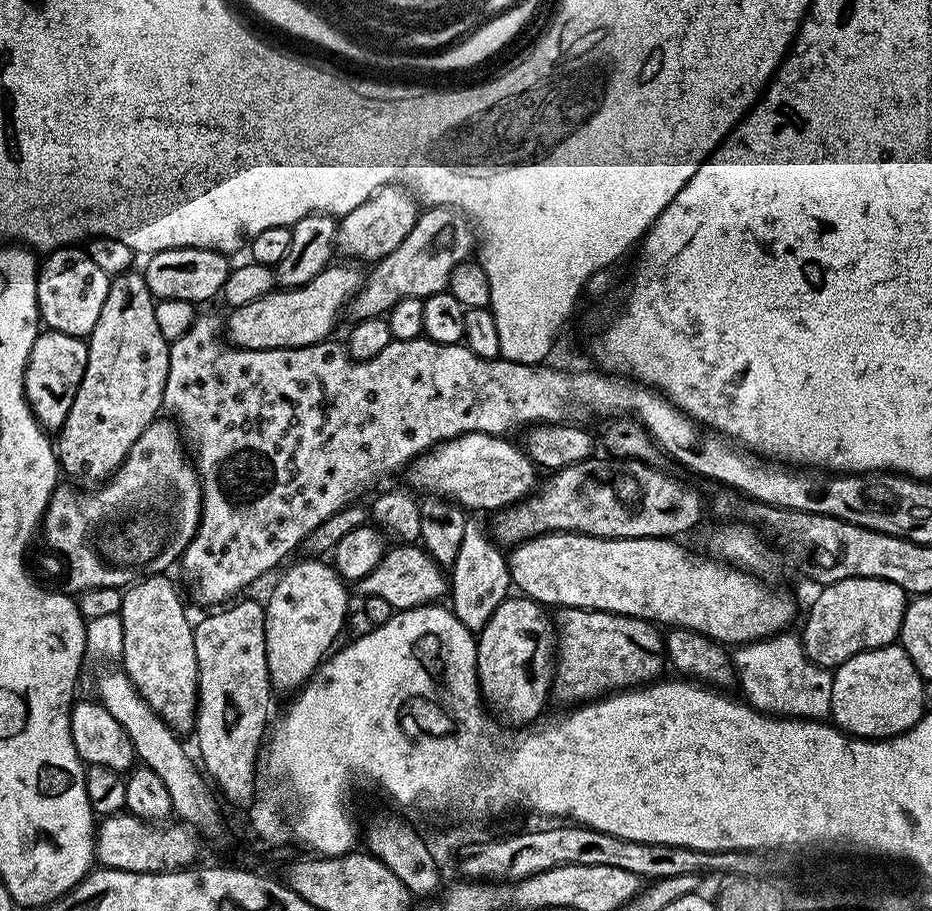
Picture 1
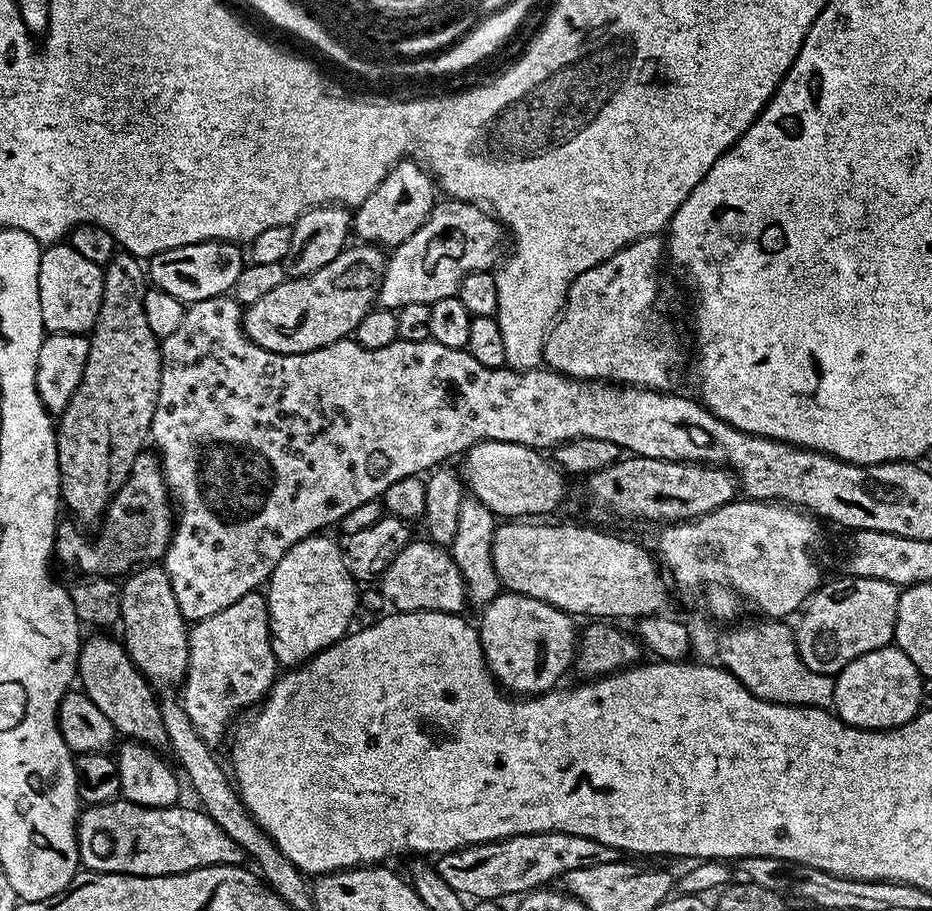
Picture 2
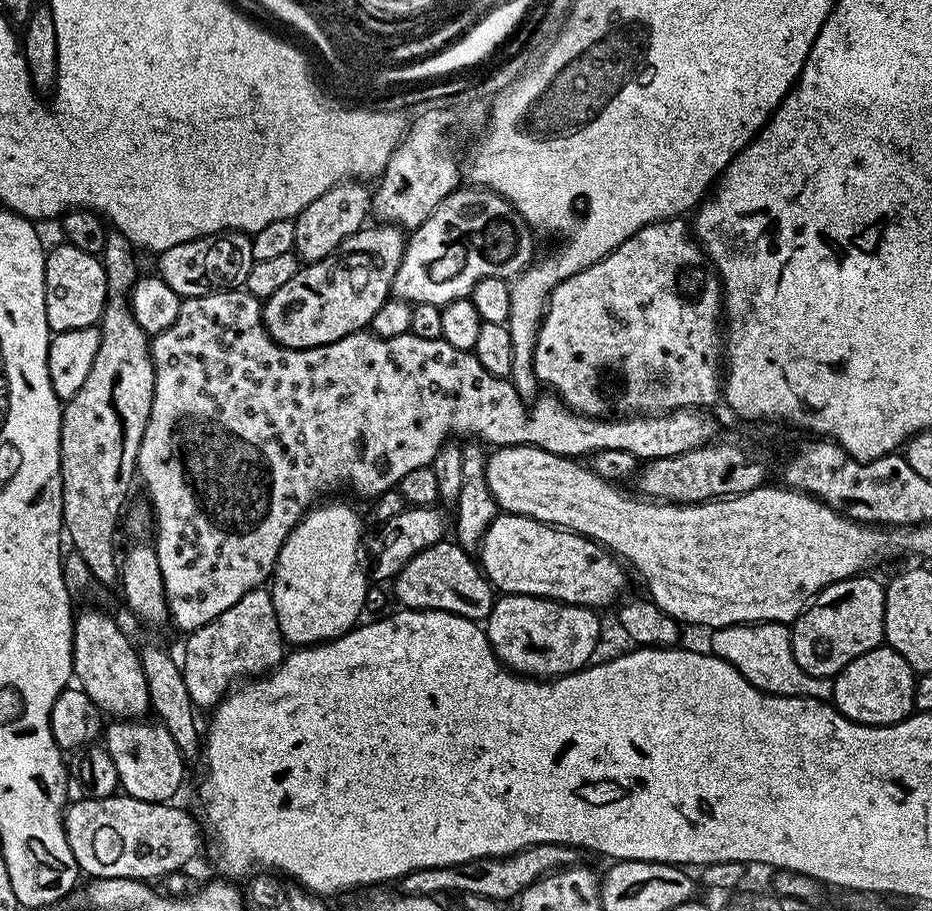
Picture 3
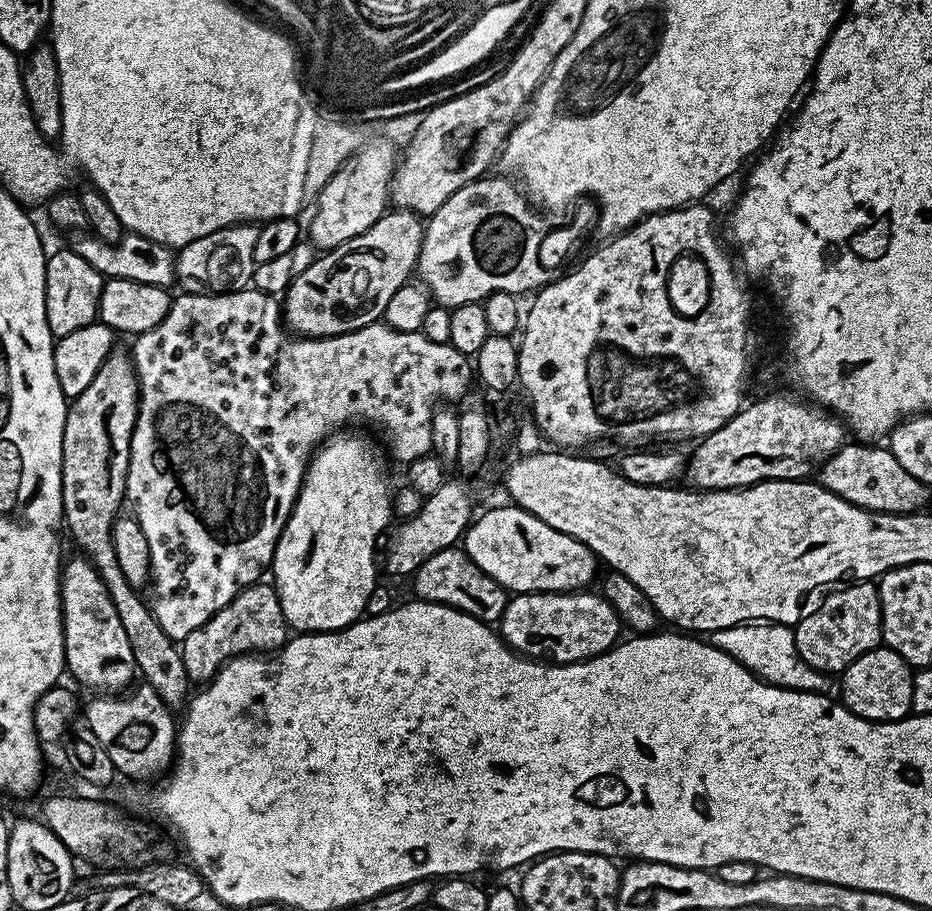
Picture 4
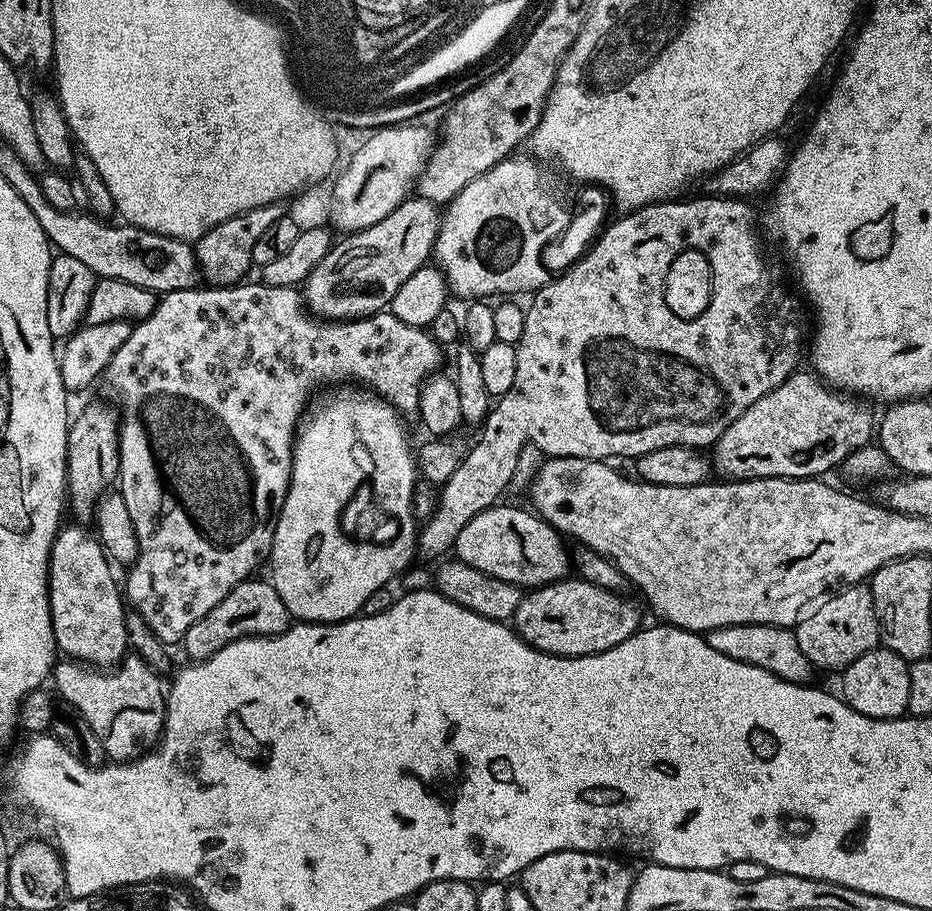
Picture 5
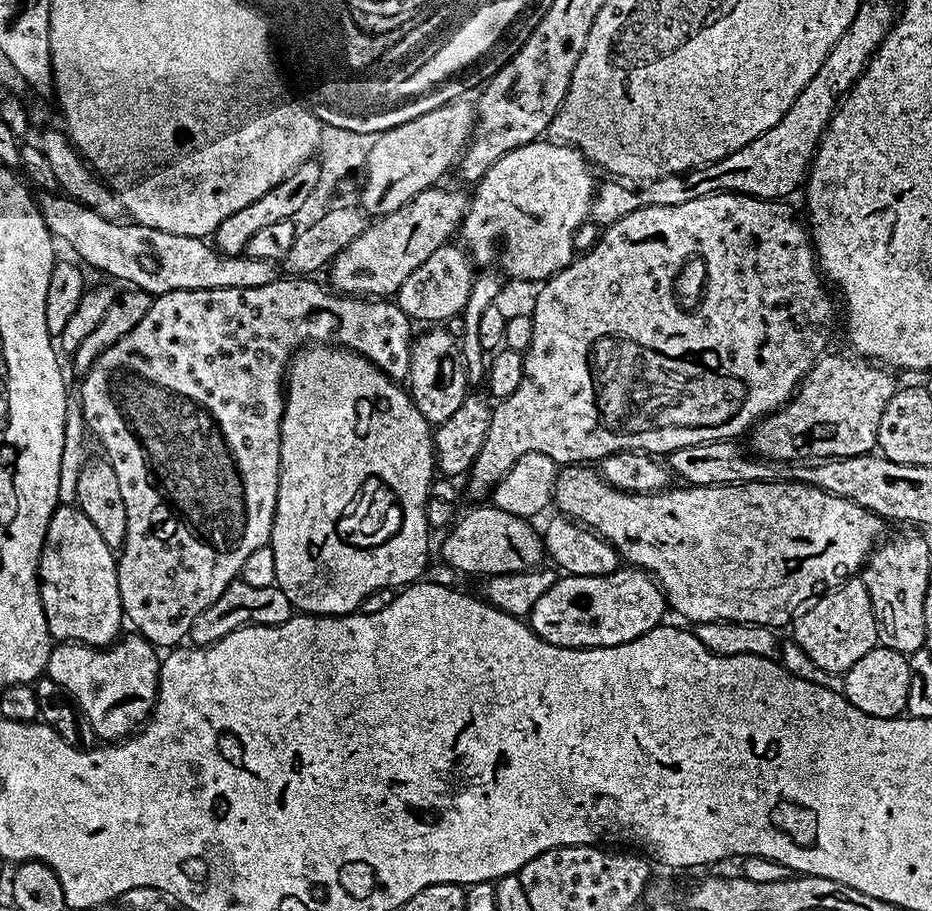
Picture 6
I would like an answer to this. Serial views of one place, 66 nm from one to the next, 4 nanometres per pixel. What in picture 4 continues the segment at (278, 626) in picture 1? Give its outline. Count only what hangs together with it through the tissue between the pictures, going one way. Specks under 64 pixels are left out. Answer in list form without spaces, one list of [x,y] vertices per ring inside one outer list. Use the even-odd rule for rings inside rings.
[[[356,430],[329,436],[308,461],[308,473],[304,475],[300,493],[272,555],[270,580],[278,594],[278,602],[282,602],[282,614],[289,629],[296,634],[349,628],[365,615],[366,598],[370,598],[378,586],[376,539],[394,520],[394,484],[388,481],[384,460],[375,442],[352,431]]]

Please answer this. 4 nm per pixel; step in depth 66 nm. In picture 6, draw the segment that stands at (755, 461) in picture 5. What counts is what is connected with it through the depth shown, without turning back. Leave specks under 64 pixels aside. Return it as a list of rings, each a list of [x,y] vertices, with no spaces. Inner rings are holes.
[[[825,354],[817,360],[804,379],[800,381],[791,400],[757,420],[750,429],[752,436],[751,451],[757,457],[789,466],[801,462],[819,462],[821,460],[841,460],[847,456],[866,456],[877,447],[878,422],[882,422],[882,413],[886,402],[897,390],[898,381],[887,367],[881,366],[863,356],[831,356]]]

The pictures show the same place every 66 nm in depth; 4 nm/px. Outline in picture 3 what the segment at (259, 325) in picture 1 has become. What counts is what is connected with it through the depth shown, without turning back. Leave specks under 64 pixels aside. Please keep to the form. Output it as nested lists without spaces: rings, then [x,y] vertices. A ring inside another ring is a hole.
[[[380,222],[375,226],[377,228],[365,226],[343,240],[332,255],[313,264],[304,264],[296,271],[294,278],[290,278],[290,282],[274,290],[274,294],[263,301],[264,329],[273,342],[283,348],[317,348],[338,342],[355,332],[363,332],[371,325],[374,314],[378,314],[378,310],[382,310],[392,296],[392,283],[398,274],[406,245],[405,233],[396,225]]]

